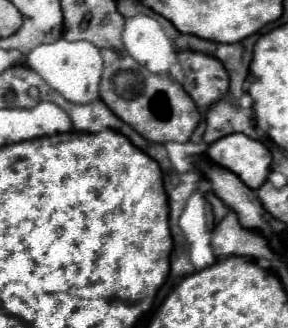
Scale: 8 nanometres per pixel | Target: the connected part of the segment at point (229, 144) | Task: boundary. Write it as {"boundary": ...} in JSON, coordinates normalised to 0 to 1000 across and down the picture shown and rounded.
{"boundary":[[[844,405],[753,424],[726,442],[712,473],[740,503],[830,534],[830,546],[872,576],[899,576],[927,552],[941,466],[913,436],[878,430]]]}

